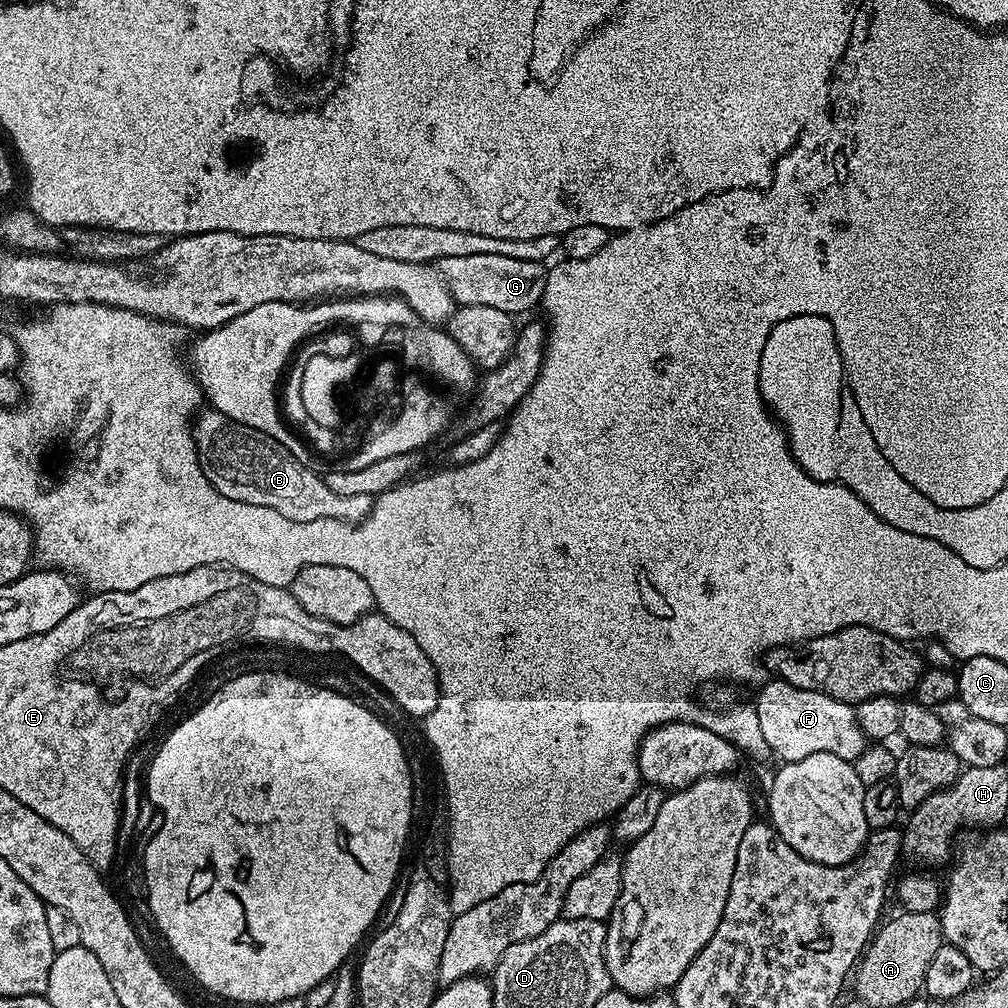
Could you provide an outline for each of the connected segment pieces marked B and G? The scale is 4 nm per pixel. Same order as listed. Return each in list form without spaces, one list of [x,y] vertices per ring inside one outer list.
[[[201,411],[195,417],[192,439],[196,445],[196,461],[219,496],[269,508],[282,514],[282,518],[290,518],[290,522],[334,518],[354,525],[372,511],[373,497],[354,494],[354,498],[345,498],[343,494],[334,494],[334,490],[326,487],[323,475],[304,466],[287,443],[270,438],[265,432],[254,430],[242,422],[234,422],[226,414],[207,411]]]
[[[469,254],[463,258],[442,258],[434,265],[436,275],[460,306],[494,306],[511,316],[539,305],[543,299],[547,271],[541,262],[517,260],[502,254]]]

